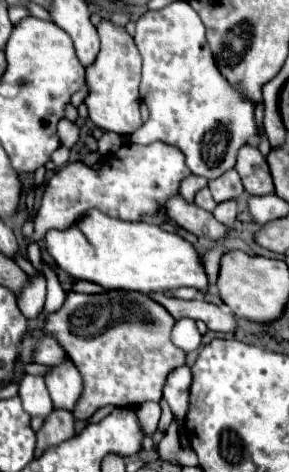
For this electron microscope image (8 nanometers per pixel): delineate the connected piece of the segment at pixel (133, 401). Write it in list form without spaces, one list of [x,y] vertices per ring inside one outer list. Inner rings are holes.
[[[110,289],[96,295],[86,293],[68,293],[64,305],[60,311],[52,313],[46,321],[44,331],[54,333],[60,345],[64,345],[68,357],[80,371],[84,379],[84,393],[74,409],[76,419],[88,419],[94,411],[98,411],[104,405],[116,405],[116,407],[138,407],[144,401],[160,401],[162,399],[162,387],[164,377],[186,363],[186,353],[178,349],[172,339],[172,327],[174,327],[172,315],[156,303],[150,295],[140,291],[120,291]]]

